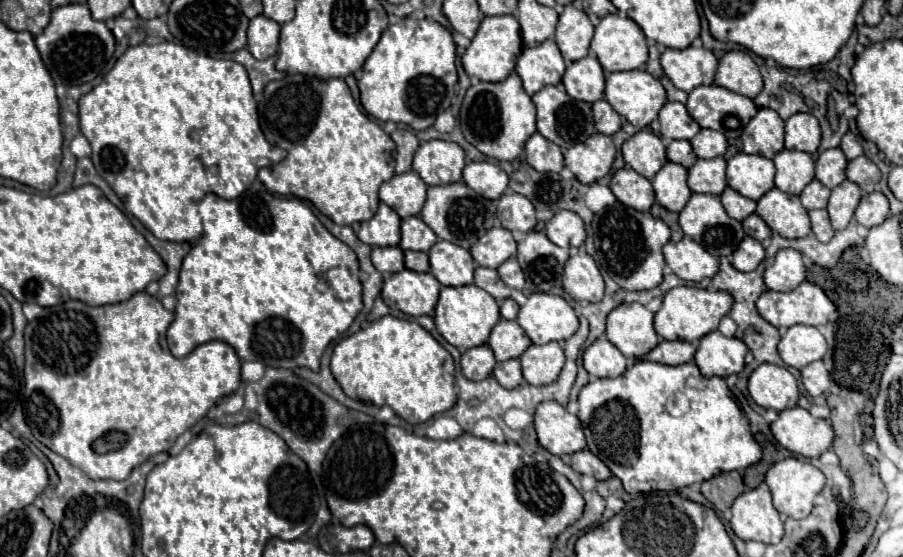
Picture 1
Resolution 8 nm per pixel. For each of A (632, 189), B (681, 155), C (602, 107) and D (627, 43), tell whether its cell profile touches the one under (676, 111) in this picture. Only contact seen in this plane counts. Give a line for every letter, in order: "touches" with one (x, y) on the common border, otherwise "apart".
A: apart
B: touches (678, 139)
C: apart
D: apart

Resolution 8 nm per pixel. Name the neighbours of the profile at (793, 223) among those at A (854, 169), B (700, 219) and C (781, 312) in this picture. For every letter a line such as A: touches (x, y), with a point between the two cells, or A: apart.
A: apart
B: apart
C: apart

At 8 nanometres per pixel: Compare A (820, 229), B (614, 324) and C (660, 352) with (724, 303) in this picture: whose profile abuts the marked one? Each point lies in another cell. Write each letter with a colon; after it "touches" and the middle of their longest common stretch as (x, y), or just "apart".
A: apart
B: touches (654, 327)
C: touches (678, 339)

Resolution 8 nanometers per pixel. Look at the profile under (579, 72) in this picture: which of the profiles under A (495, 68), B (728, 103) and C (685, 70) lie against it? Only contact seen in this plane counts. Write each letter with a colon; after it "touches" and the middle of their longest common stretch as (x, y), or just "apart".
A: apart
B: apart
C: apart

